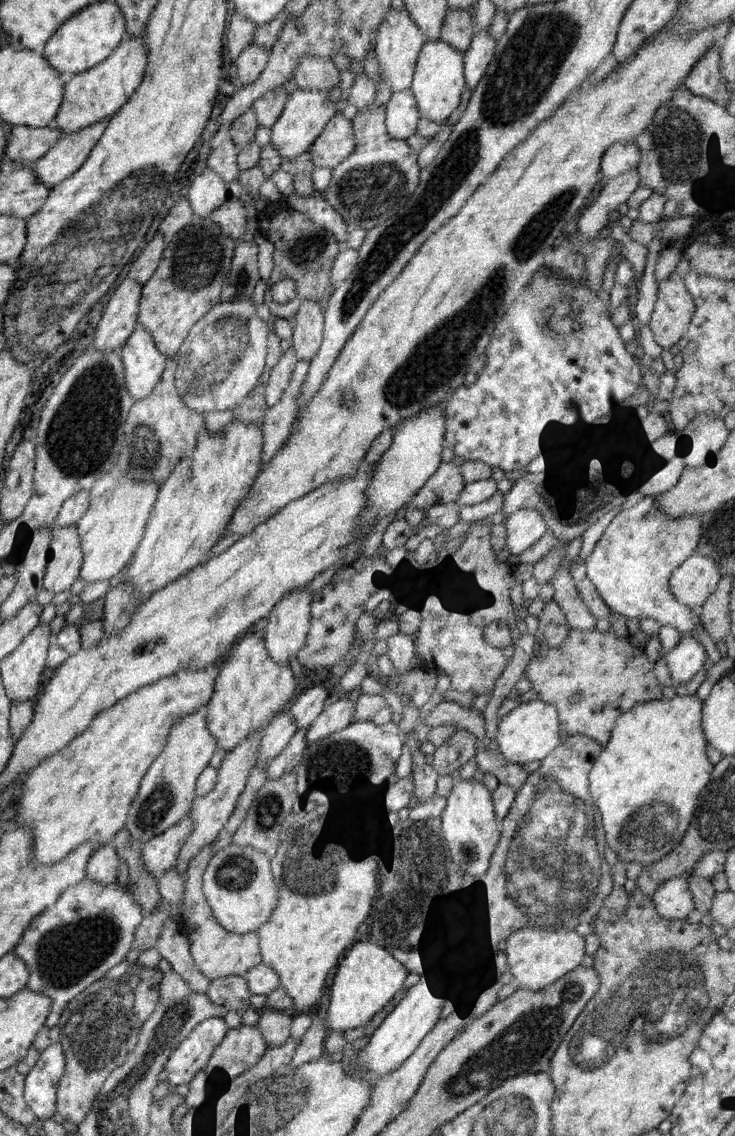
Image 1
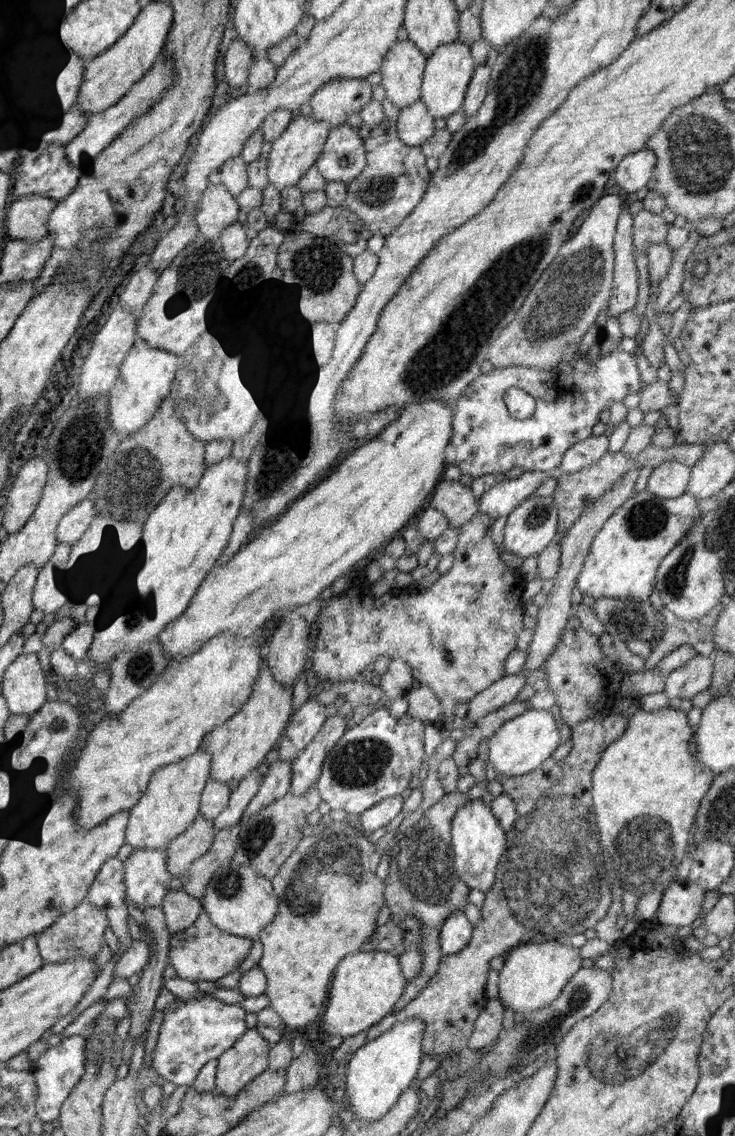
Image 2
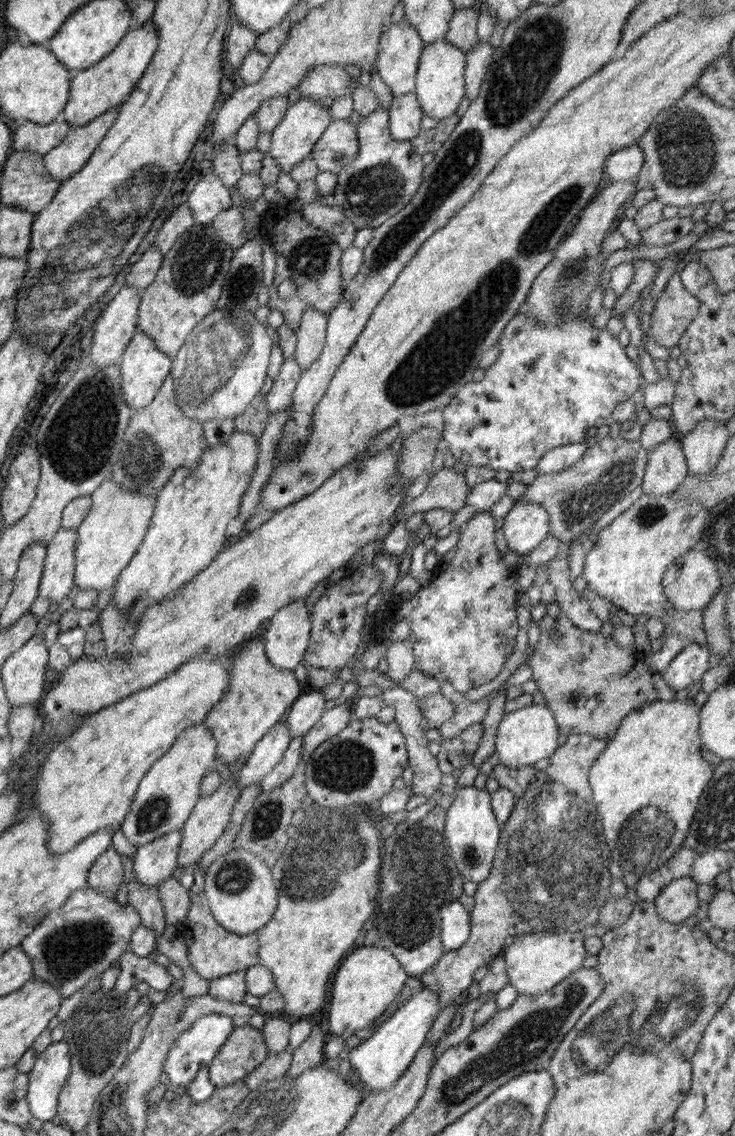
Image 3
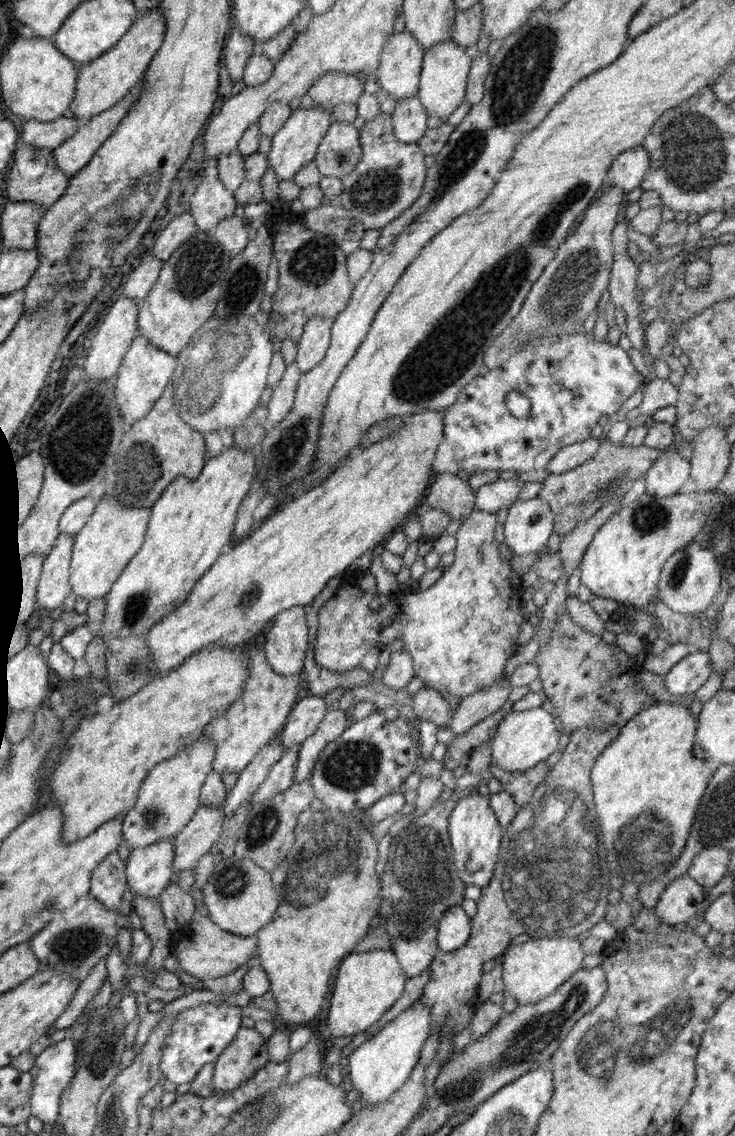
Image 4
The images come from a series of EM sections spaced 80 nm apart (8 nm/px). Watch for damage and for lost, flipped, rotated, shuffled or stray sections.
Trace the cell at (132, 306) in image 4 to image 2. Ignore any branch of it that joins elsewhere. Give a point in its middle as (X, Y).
(101, 371)

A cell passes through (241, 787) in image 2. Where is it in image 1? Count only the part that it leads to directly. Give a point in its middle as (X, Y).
(278, 734)

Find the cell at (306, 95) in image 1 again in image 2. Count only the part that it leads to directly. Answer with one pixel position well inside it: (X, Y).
(296, 151)

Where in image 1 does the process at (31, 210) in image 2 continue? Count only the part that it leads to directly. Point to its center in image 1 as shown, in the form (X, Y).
(8, 235)

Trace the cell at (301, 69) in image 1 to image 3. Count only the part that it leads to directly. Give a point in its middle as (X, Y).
(320, 83)

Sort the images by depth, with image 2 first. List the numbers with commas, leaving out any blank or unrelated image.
2, 4, 3, 1

